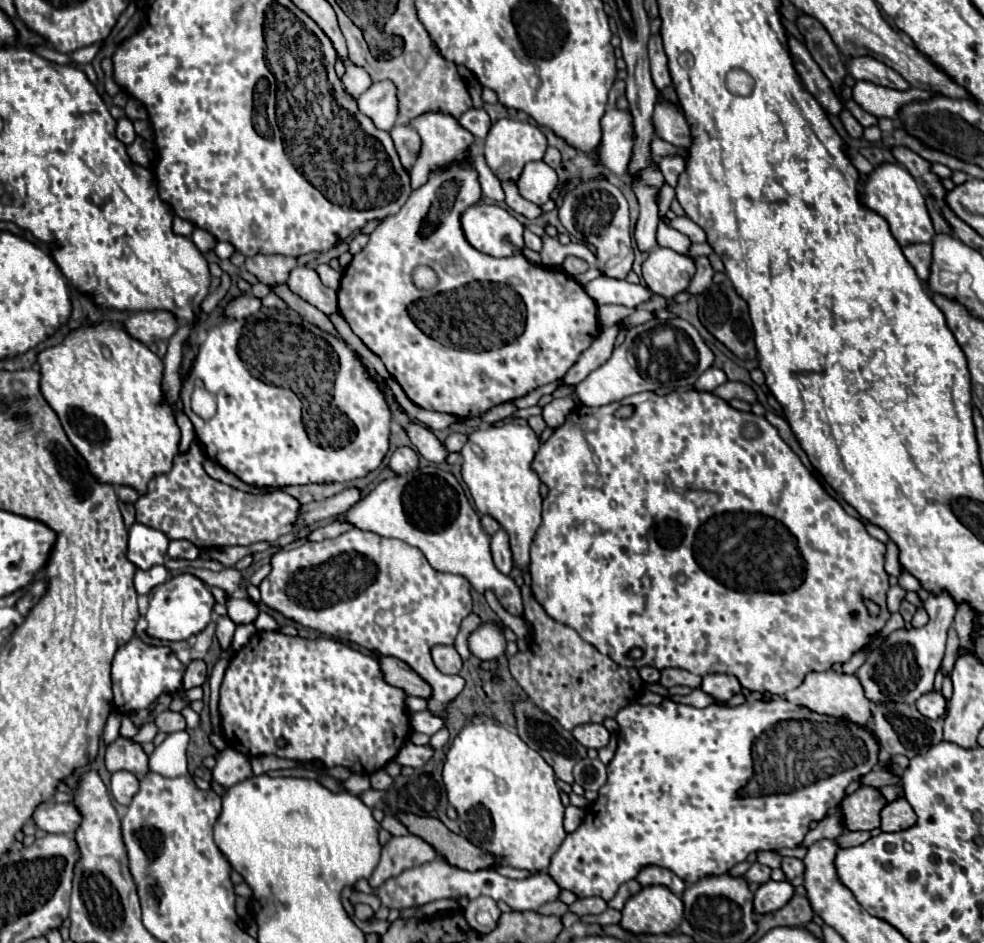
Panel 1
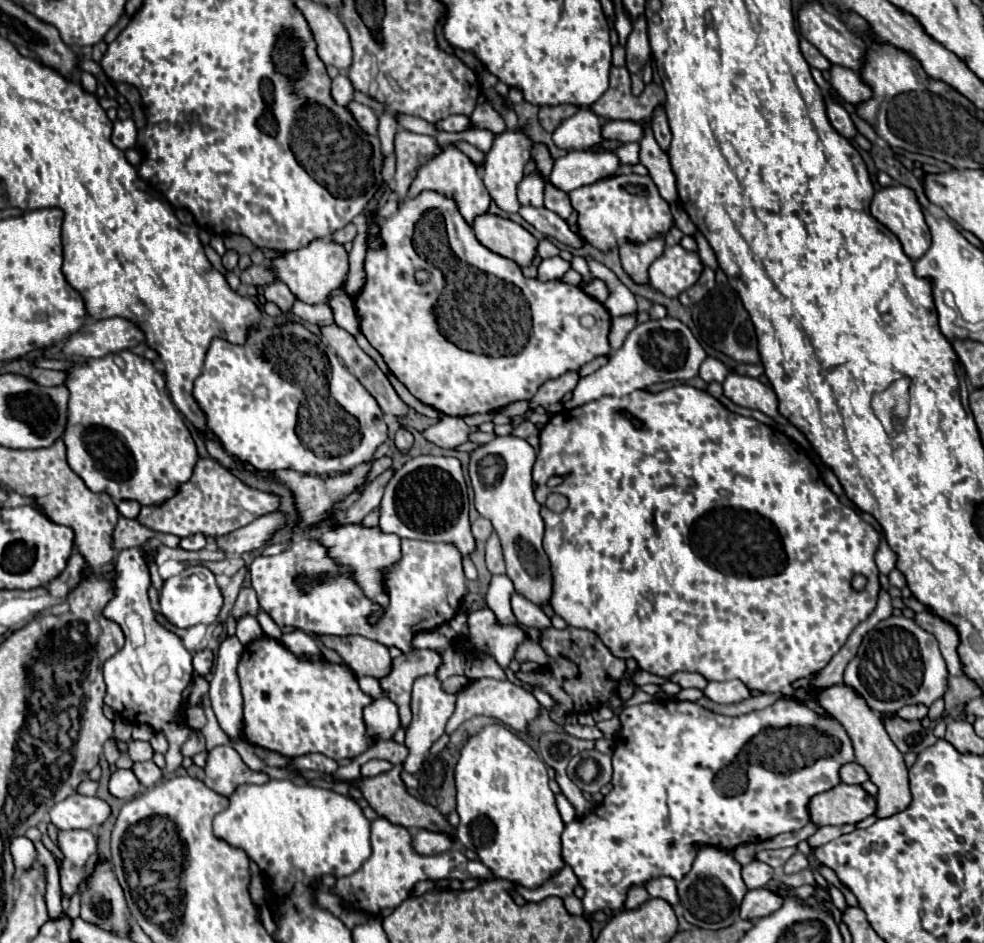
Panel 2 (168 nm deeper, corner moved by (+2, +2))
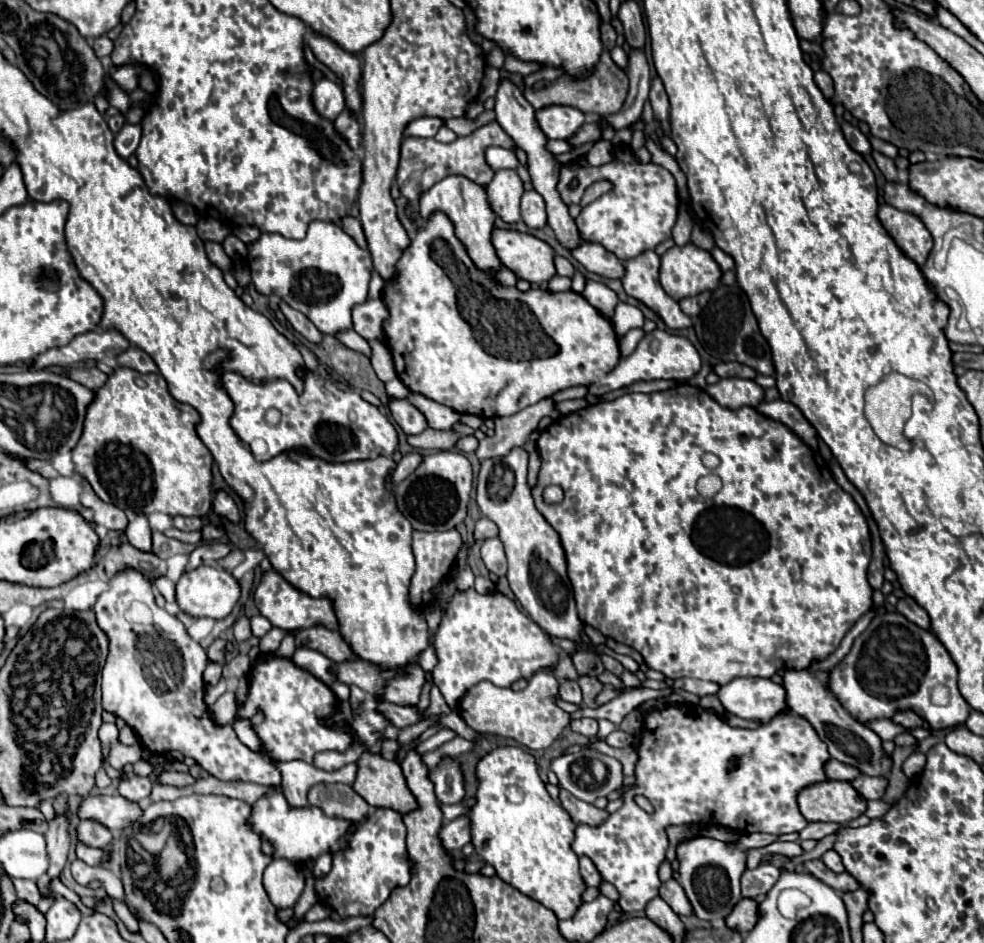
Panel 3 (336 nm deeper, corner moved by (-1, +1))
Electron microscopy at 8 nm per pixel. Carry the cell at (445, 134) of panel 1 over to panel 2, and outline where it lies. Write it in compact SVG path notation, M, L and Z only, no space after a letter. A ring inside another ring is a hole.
M450 144L444 146L444 150L436 158L432 158L426 166L420 168L420 172L414 178L408 194L410 194L410 198L414 198L414 196L418 196L424 190L434 190L438 194L444 194L446 198L452 198L458 204L458 210L460 210L462 218L470 226L474 224L474 220L478 216L482 216L482 214L488 212L490 202L492 202L492 198L490 198L490 194L488 194L488 190L486 190L486 186L484 186L478 170L476 170L476 166L470 162L470 158L466 154L462 154L460 150L456 150Z

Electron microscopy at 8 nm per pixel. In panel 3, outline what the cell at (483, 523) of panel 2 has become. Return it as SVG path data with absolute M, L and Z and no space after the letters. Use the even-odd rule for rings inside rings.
M481 517L477 523L475 523L475 541L483 541L483 539L489 539L489 537L495 537L497 535L497 525L493 521L489 521L487 517Z

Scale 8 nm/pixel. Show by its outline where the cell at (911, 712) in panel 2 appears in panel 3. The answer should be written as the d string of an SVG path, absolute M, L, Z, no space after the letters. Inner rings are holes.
M899 711L899 713L893 715L893 721L899 723L899 725L903 725L903 727L907 727L907 729L923 725L923 719L917 713L913 713L913 711Z

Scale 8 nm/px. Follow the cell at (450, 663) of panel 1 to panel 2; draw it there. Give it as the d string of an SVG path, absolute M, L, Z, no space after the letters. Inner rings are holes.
M412 650L412 652L406 652L406 654L394 658L390 674L378 680L380 688L386 692L386 696L398 706L404 728L412 720L410 692L412 692L414 680L420 676L426 676L426 674L434 674L436 668L440 666L440 662L442 662L442 658L434 650Z

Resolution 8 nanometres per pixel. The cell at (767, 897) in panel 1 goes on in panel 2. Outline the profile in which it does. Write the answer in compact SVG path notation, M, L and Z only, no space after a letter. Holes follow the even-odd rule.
M768 888L748 890L742 904L740 904L740 918L744 920L758 920L770 916L782 906L782 898Z

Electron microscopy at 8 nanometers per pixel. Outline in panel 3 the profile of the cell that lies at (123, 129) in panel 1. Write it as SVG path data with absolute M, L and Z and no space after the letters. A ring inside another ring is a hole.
M125 123L121 127L121 131L115 135L115 149L117 149L119 157L127 159L131 153L135 153L139 139L141 139L141 127Z

